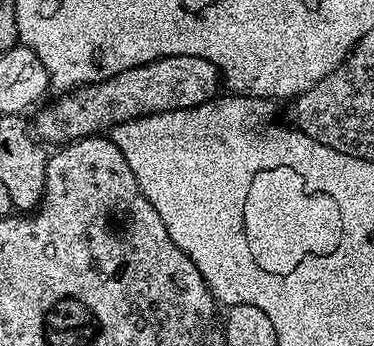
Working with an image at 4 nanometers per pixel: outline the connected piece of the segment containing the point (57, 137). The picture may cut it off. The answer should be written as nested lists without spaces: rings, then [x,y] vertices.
[[[198,56],[159,58],[75,92],[61,93],[57,102],[50,103],[37,116],[34,130],[45,143],[55,144],[100,136],[111,131],[113,126],[121,126],[123,122],[135,118],[145,118],[167,110],[185,110],[210,102],[217,97],[216,85],[219,87],[221,82],[222,75],[214,64],[210,64],[210,60],[202,60]]]

